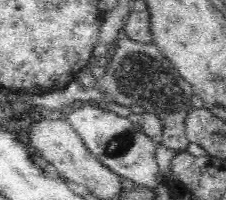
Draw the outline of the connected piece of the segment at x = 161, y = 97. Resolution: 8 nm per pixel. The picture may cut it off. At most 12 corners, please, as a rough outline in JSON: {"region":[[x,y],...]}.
{"region":[[117,40],[97,81],[108,99],[164,122],[184,152],[192,84],[158,46]]}

